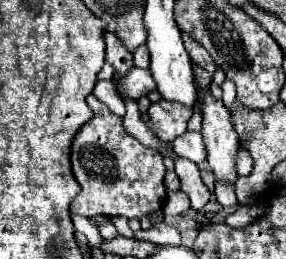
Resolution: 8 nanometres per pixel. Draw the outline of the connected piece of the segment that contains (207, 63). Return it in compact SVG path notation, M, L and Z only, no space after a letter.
M182 33L182 41L184 41L184 47L186 47L186 51L188 51L192 63L200 65L200 67L206 69L210 75L214 75L216 65L214 65L214 59L206 53L206 49L202 49L202 45L198 45L198 43L196 43L190 35L186 35L186 33Z

